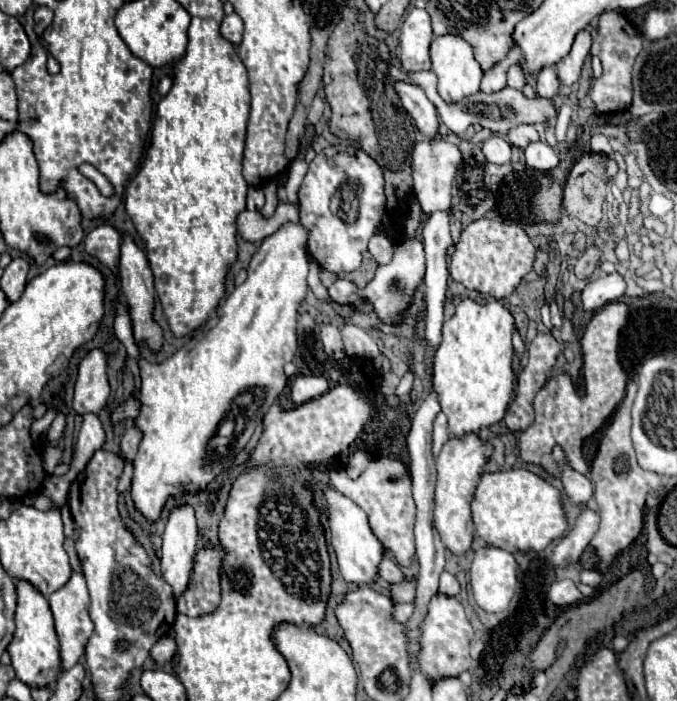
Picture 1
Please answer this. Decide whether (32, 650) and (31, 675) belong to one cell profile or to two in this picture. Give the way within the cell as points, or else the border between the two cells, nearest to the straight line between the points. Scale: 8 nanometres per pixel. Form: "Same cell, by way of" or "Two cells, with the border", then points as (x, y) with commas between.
Same cell, by way of (25, 661)

